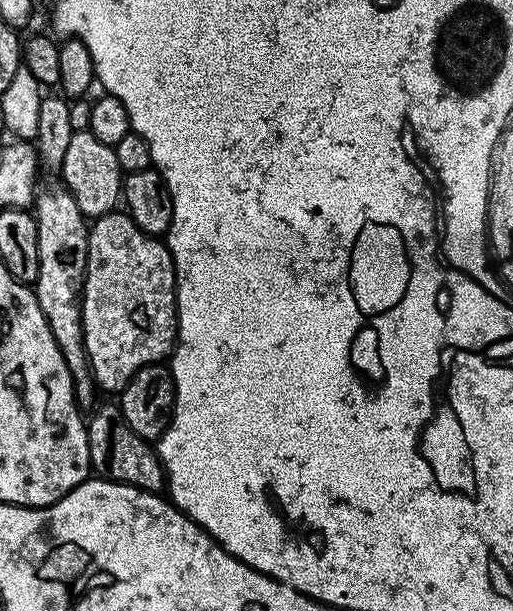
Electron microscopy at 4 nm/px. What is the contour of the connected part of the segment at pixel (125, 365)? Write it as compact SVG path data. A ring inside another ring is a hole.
M114 210L92 221L89 230L89 249L85 267L85 285L81 288L81 337L85 343L85 359L89 361L89 370L98 389L120 394L129 384L129 380L143 366L164 361L172 353L177 343L177 271L173 268L173 256L168 243L156 236L148 236L124 211Z

